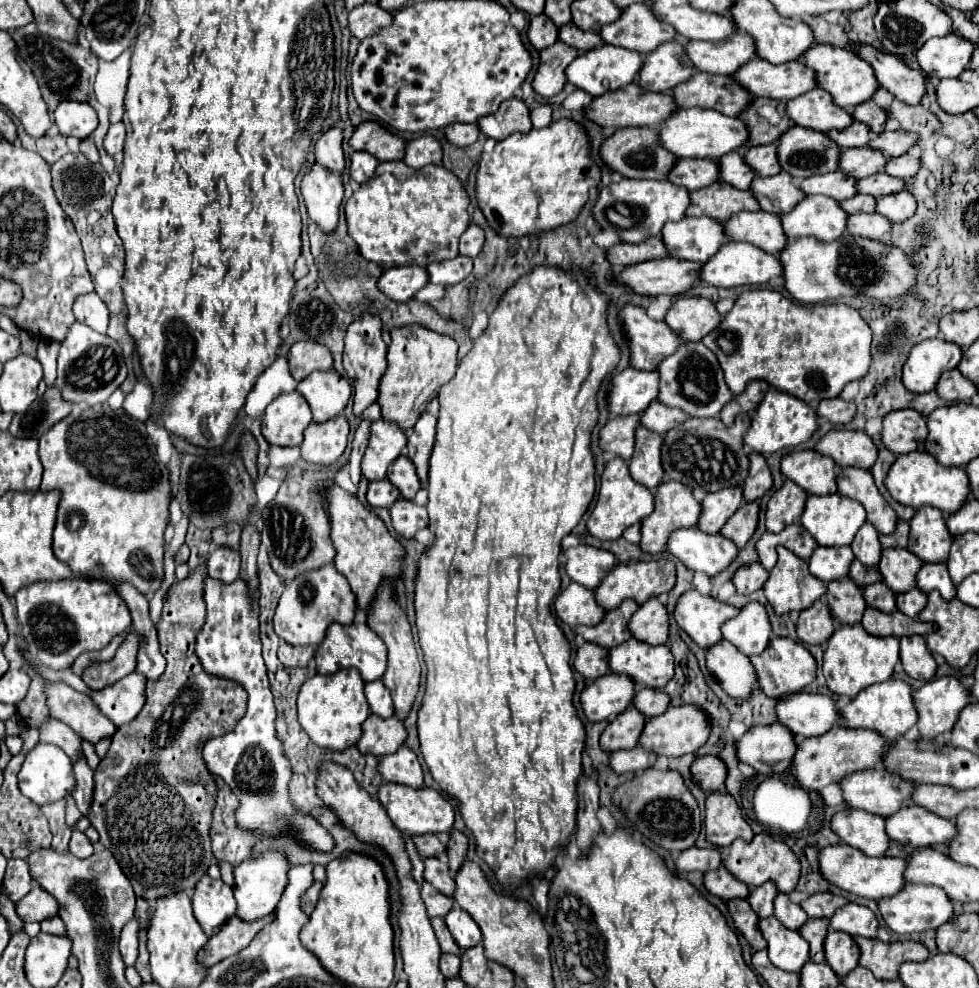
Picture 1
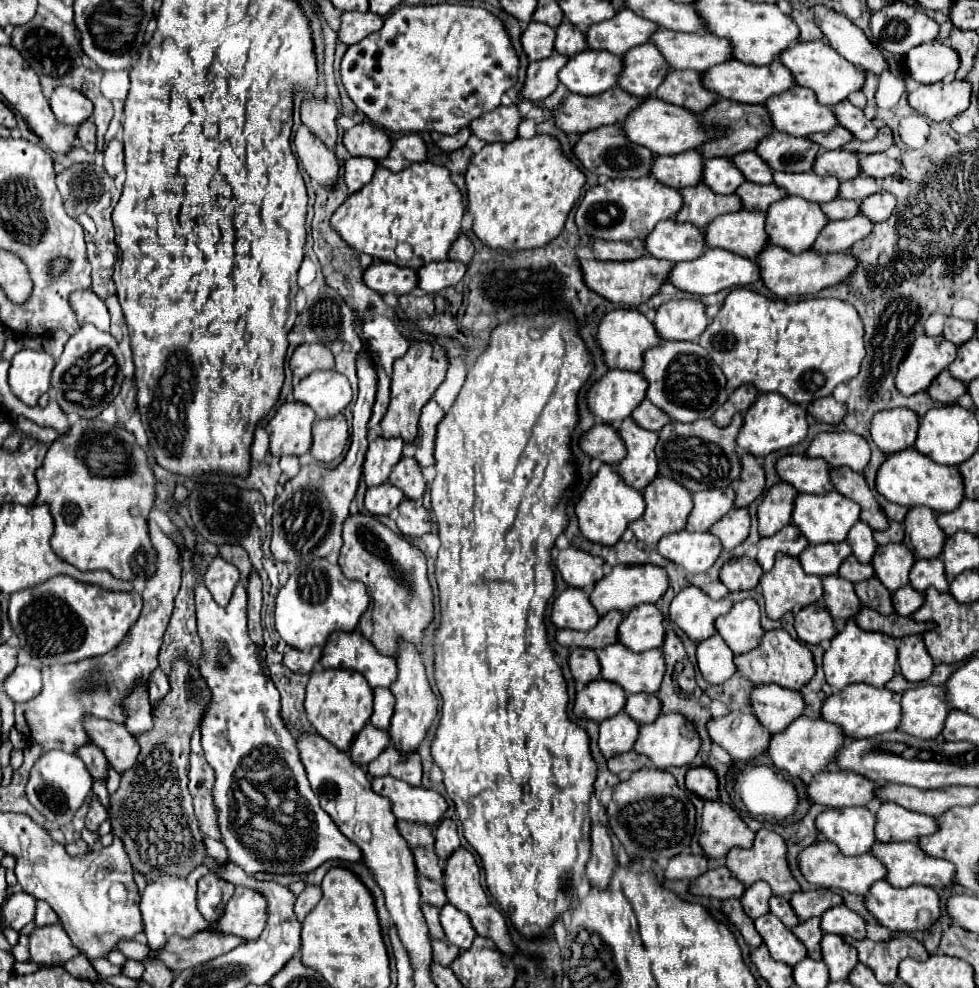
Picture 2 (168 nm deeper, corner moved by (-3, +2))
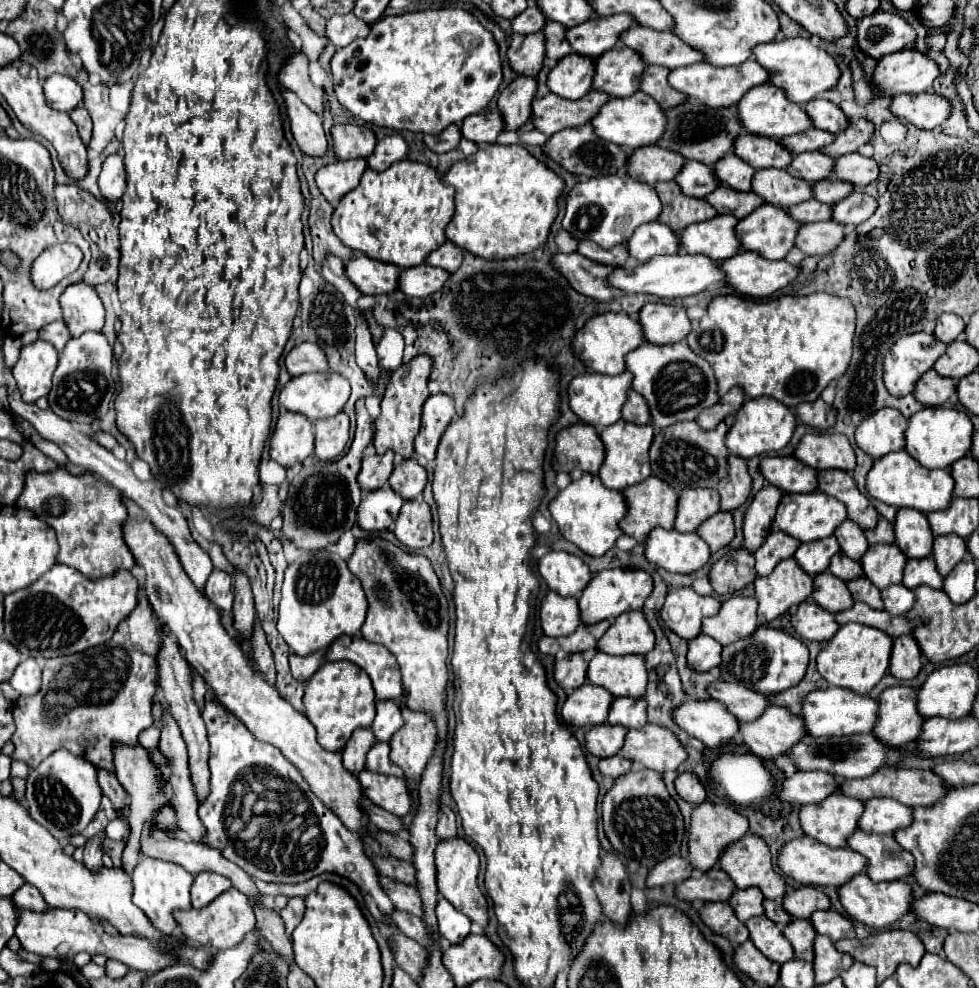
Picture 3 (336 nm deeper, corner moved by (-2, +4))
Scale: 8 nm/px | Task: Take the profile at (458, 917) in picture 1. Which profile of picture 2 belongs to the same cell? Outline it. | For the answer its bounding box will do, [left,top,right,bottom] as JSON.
[441,903,477,951]

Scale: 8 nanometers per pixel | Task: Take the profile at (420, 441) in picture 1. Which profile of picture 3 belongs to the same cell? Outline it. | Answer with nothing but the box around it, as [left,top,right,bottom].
[416,393,456,461]

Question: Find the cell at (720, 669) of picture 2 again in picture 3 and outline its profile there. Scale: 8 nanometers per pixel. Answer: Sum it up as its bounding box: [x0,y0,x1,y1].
[688,633,722,671]

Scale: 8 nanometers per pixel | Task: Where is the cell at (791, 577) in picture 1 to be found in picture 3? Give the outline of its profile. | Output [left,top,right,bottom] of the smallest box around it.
[754,557,812,623]

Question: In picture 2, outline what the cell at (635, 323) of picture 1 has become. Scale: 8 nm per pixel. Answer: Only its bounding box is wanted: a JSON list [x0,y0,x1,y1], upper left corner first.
[597,309,663,371]

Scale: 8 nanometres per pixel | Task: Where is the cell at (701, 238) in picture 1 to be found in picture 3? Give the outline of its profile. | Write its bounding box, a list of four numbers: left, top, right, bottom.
[626,221,680,263]

